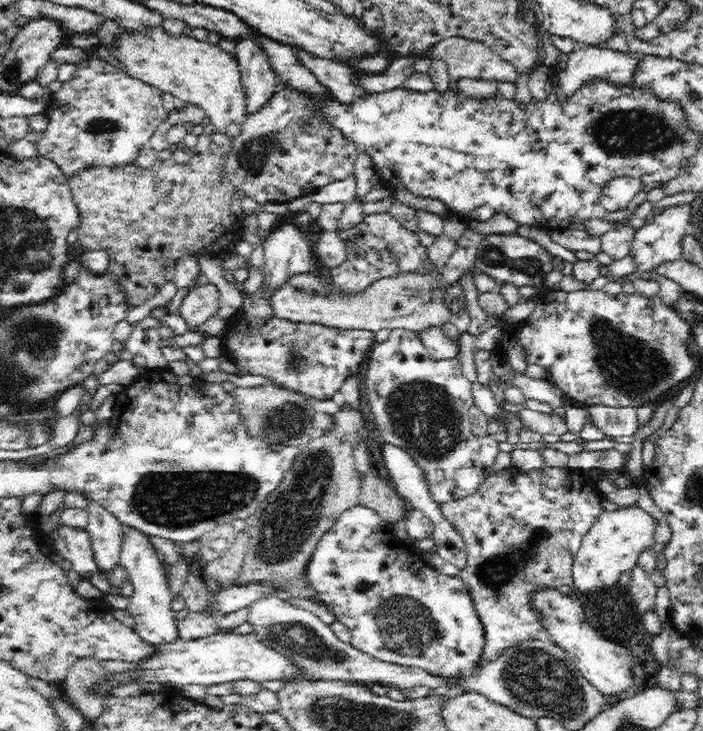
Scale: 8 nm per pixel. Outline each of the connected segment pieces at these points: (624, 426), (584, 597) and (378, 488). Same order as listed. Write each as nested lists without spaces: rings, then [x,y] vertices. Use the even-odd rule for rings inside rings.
[[[586,407],[592,426],[608,437],[634,436],[638,430],[638,410],[632,408]]]
[[[617,584],[608,588],[596,588],[594,591],[580,591],[577,587],[570,590],[572,598],[578,598],[584,608],[586,621],[592,626],[602,637],[606,637],[610,641],[625,646],[632,656],[632,686],[630,688],[638,688],[646,686],[646,689],[658,686],[658,668],[660,663],[654,658],[651,643],[652,636],[648,634],[643,623],[643,617],[638,610],[634,598],[629,592],[629,586]]]
[[[371,473],[362,478],[359,506],[374,510],[383,522],[391,525],[403,521],[409,511],[406,500],[392,485]]]

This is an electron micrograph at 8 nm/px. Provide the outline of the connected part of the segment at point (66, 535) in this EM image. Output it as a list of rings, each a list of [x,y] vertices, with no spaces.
[[[60,526],[57,530],[50,534],[50,537],[57,554],[60,554],[62,558],[69,560],[72,563],[73,570],[79,572],[83,578],[91,580],[93,576],[104,572],[103,568],[101,568],[101,566],[95,561],[92,541],[86,530],[78,530]]]

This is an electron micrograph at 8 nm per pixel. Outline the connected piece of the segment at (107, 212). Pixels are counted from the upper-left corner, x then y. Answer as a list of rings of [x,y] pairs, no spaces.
[[[218,132],[212,135],[205,135],[203,133],[197,138],[197,144],[188,150],[191,154],[191,159],[188,163],[176,163],[176,161],[171,158],[163,161],[156,160],[156,162],[148,168],[139,167],[137,164],[124,166],[92,164],[86,166],[86,168],[80,169],[79,172],[74,175],[67,176],[68,186],[80,211],[80,226],[77,228],[77,240],[79,244],[86,249],[102,249],[106,252],[109,258],[108,270],[112,271],[123,284],[123,287],[127,289],[127,292],[130,292],[131,306],[142,305],[150,296],[156,296],[156,294],[160,292],[160,288],[166,284],[166,282],[172,281],[175,274],[175,265],[179,258],[189,253],[194,253],[198,256],[218,256],[219,253],[222,253],[224,250],[229,250],[232,247],[235,237],[238,234],[235,216],[230,211],[230,204],[232,204],[232,198],[234,198],[234,192],[236,192],[236,186],[226,177],[223,163],[225,155],[231,148],[232,139],[227,135],[220,135]]]

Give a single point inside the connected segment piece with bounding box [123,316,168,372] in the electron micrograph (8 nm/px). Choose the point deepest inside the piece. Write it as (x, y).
(143, 340)

